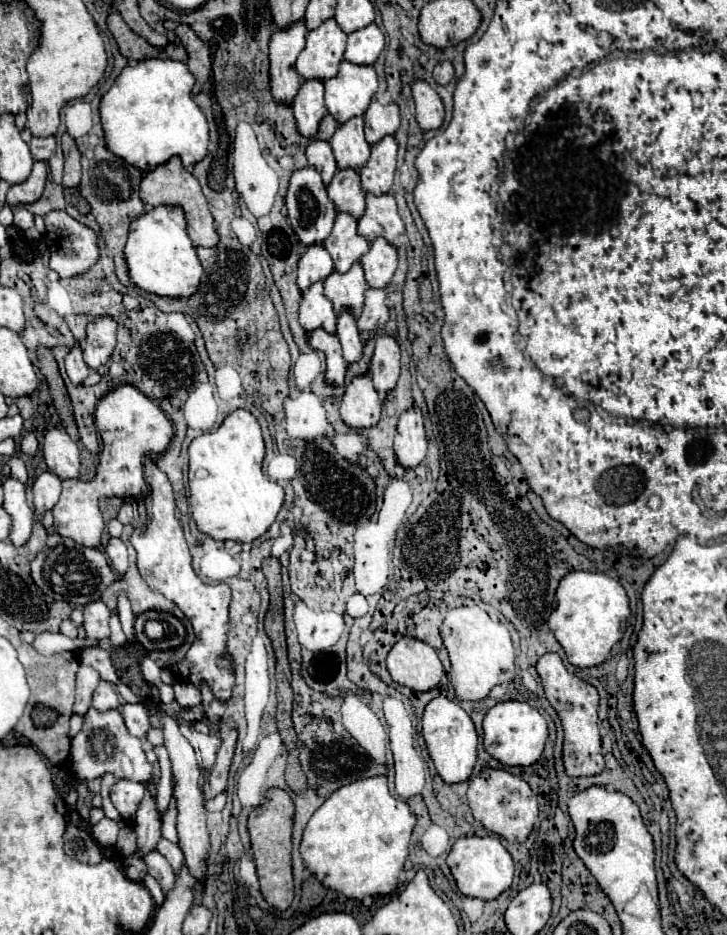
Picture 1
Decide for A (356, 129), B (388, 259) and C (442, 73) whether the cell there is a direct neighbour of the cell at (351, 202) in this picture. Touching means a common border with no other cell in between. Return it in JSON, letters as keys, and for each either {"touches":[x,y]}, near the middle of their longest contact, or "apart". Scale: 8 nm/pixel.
{"A":{"touches":[349,167]},"B":"apart","C":"apart"}

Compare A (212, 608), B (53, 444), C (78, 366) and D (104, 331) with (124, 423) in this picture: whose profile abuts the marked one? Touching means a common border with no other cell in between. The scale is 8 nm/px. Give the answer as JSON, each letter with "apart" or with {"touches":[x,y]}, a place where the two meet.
{"A":{"touches":[144,475]},"B":{"touches":[70,479]},"C":"apart","D":"apart"}

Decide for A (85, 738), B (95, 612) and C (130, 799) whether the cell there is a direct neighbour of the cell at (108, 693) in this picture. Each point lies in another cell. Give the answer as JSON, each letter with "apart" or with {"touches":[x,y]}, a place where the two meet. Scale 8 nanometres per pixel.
{"A":{"touches":[104,710]},"B":"apart","C":"apart"}

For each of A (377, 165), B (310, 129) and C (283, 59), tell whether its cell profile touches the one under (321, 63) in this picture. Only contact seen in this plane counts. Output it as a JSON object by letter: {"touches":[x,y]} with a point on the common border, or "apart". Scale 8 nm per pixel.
{"A":"apart","B":{"touches":[314,78]},"C":{"touches":[297,57]}}

